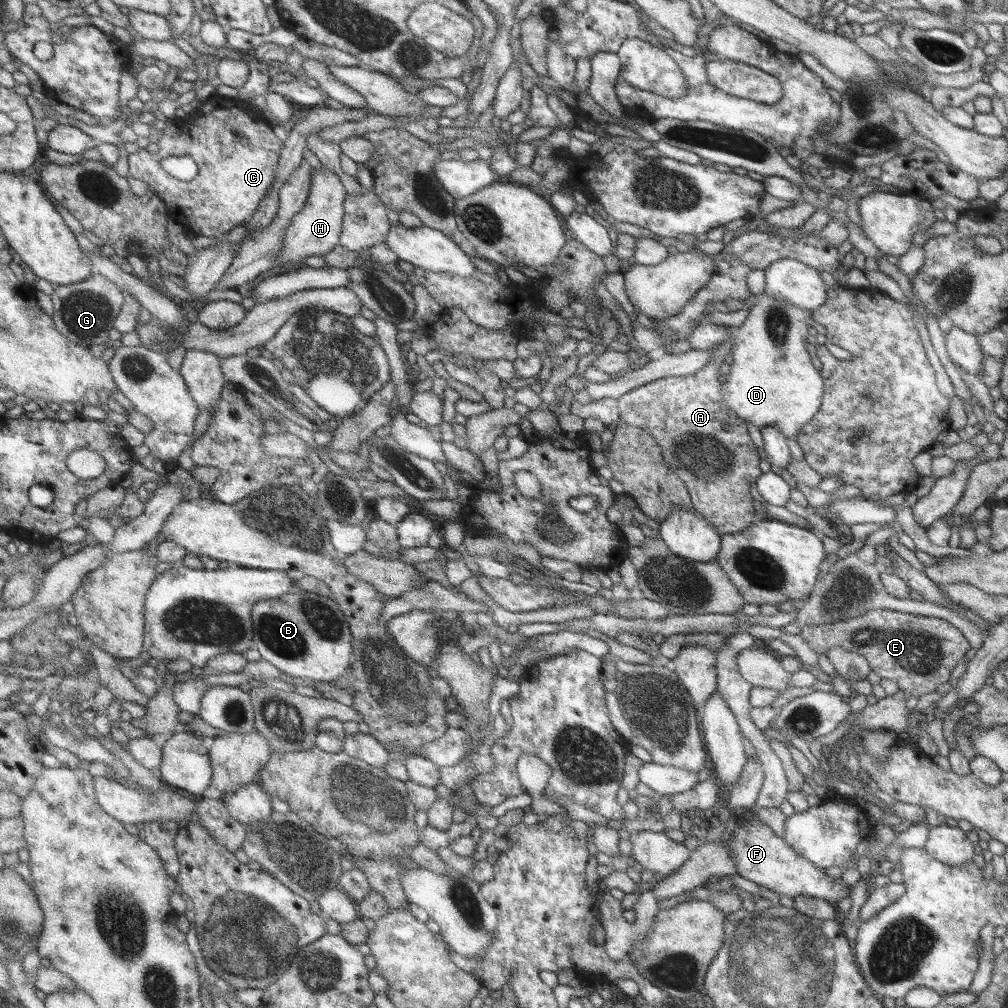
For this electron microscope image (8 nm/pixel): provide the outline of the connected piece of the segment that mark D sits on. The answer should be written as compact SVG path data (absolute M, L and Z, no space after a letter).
M762 293L758 296L756 304L752 309L750 309L750 313L746 317L744 323L736 328L733 327L733 345L731 348L731 355L734 359L732 364L730 364L730 373L727 374L727 380L725 383L722 383L721 386L721 399L724 401L725 406L729 408L738 418L746 422L750 422L750 424L754 424L754 426L758 426L758 428L762 429L765 426L773 426L776 430L779 430L786 438L790 438L790 440L797 440L797 434L804 428L804 425L817 413L819 406L821 405L821 398L824 394L824 379L821 375L821 372L818 372L816 368L812 365L812 349L807 344L808 328L813 326L813 317L812 312L808 310L802 310L797 306L792 306L785 302L785 300L772 300L767 294Z

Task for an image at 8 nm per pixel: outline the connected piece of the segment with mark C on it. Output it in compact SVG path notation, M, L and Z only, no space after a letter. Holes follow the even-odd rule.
M214 94L212 98L210 98L210 100L204 104L196 104L195 109L196 110L194 112L188 114L185 118L178 120L173 119L174 123L178 127L177 132L174 132L174 130L171 130L169 127L166 128L165 132L160 134L161 140L159 141L157 147L148 147L129 156L129 165L131 166L130 176L138 178L138 180L143 180L148 185L151 185L157 195L162 197L164 202L168 204L169 216L182 225L186 231L189 230L193 234L210 237L212 239L220 238L222 233L232 232L232 230L234 230L234 228L237 226L246 225L246 223L252 222L256 213L260 211L260 205L263 203L263 200L265 200L265 198L271 194L271 190L275 187L275 184L277 184L276 169L278 169L280 158L282 158L285 142L284 140L280 140L280 138L278 138L278 134L274 132L274 123L269 118L261 116L259 110L256 107L254 107L252 104L243 103L239 98L222 98L220 95ZM172 156L190 156L191 158L194 158L194 160L198 162L198 166L200 166L200 173L198 173L198 176L192 180L192 182L186 182L176 178L175 176L172 176L170 173L167 173L166 170L162 168L162 161Z

